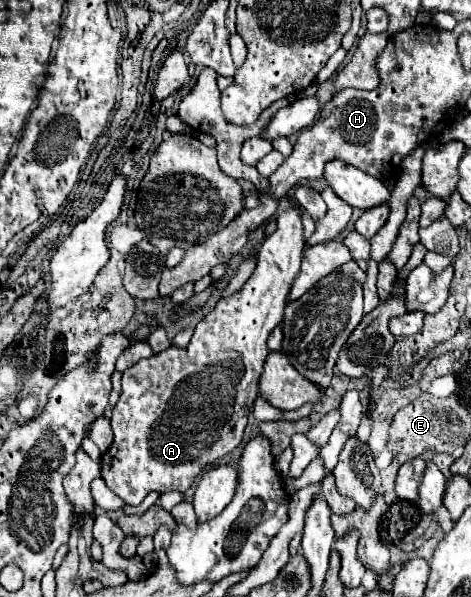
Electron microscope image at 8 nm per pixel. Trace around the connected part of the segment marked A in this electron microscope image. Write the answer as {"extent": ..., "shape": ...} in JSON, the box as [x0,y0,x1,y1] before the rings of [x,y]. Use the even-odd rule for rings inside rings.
{"extent":[101,205,303,505],"shape":[[[291,205],[277,217],[277,231],[265,239],[253,275],[239,291],[221,299],[217,307],[197,323],[191,343],[185,349],[169,347],[123,371],[121,397],[111,417],[115,439],[101,457],[101,477],[127,505],[139,505],[149,491],[185,493],[207,465],[225,457],[241,443],[249,409],[259,395],[257,385],[267,357],[267,337],[283,321],[283,309],[291,283],[299,273],[303,249],[301,211]]]}

